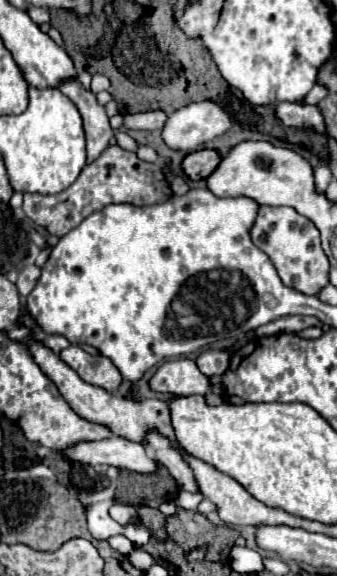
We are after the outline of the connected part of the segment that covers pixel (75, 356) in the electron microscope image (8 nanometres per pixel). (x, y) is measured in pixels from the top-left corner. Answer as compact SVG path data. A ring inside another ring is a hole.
M70 345L68 349L60 351L60 359L68 363L86 383L102 387L108 393L116 393L122 383L120 371L114 367L114 363L108 357L90 355L78 345Z

